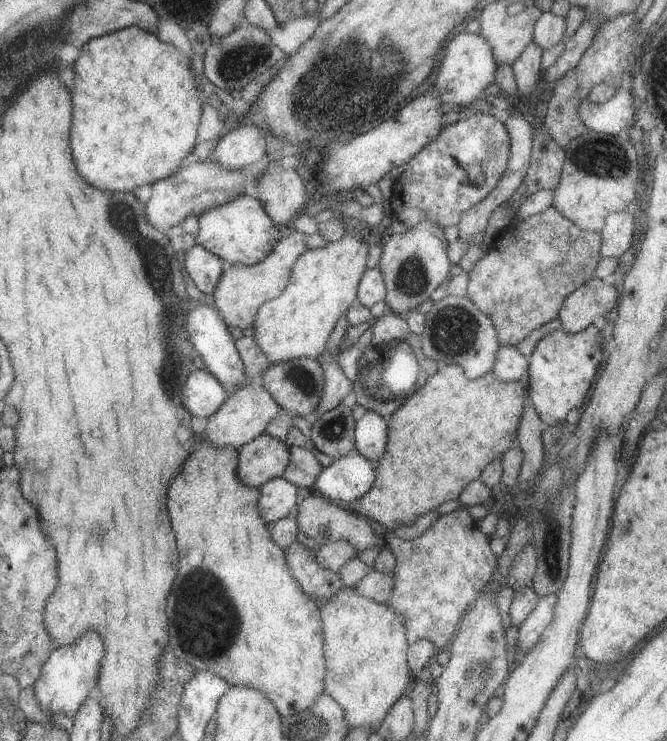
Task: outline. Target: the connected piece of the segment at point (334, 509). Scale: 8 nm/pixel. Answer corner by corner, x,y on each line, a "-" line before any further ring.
313,494
313,496
305,498
303,502
299,502
295,512
297,512
295,516
297,516
299,532
303,532
307,538
311,538
317,544
345,542
345,544
349,544
355,550
355,554
365,552
365,550
373,550
377,546
377,536
371,530
371,522
369,520
365,520
365,518
353,514
353,512
347,512
341,506
331,504
327,498
321,498
319,494

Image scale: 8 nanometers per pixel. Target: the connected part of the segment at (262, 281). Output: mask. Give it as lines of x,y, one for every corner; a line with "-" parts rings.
287,230
275,242
275,246
269,250
269,254
263,260
259,260
257,264
253,264
253,266
239,266
239,264
229,266
227,264
221,272
221,276
219,276
219,282
217,282
215,290
213,290
213,308
217,310
223,324
229,330
251,328
253,322
255,322
259,306
273,300
285,288
291,266
293,266
295,258
305,252
305,248
307,246
303,242
303,234

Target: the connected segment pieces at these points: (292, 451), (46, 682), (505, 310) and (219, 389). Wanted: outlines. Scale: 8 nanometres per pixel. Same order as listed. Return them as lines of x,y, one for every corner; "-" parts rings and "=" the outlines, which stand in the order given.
287,446
287,450
289,450
289,462
287,468
283,470
283,480
293,484
295,488
309,490
317,474
323,470
321,464
315,460
315,456
309,450
301,446
=
83,632
79,640
73,640
71,644
57,646
47,660
41,664
39,678
33,684
35,700
41,708
47,708
51,712
65,712
69,716
75,716
75,710
79,704
91,696
91,688
97,684
97,672
99,672
99,660
103,656
103,644
97,632
=
551,206
541,214
509,224
501,234
497,234
493,244
495,246
471,268
465,298
493,324
501,348
515,348
515,344
521,342
531,330
557,318
563,300
581,284
591,280
591,272
601,260
599,256
601,232
581,230
=
193,368
181,388
181,404
191,416
199,418
207,418
211,412
215,412
225,398
227,390
223,390
223,384
207,370

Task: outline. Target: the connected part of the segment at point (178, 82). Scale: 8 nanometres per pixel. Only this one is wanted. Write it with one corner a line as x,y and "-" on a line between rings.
137,26
91,38
73,62
73,122
69,128
69,150
79,176
101,190
129,192
139,184
155,184
157,180
179,170
179,162
197,144
201,102
193,90
191,72
185,60
175,52
173,44
157,40

